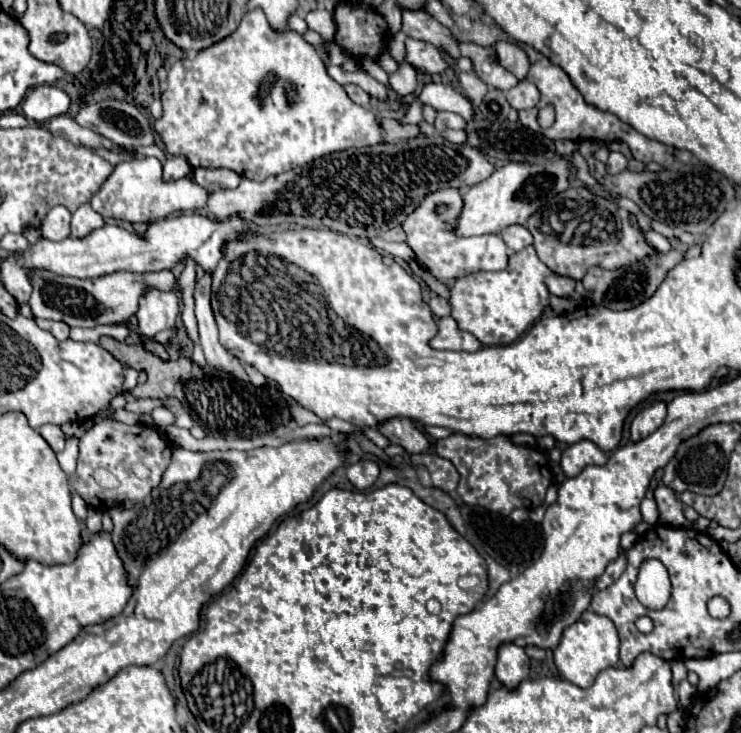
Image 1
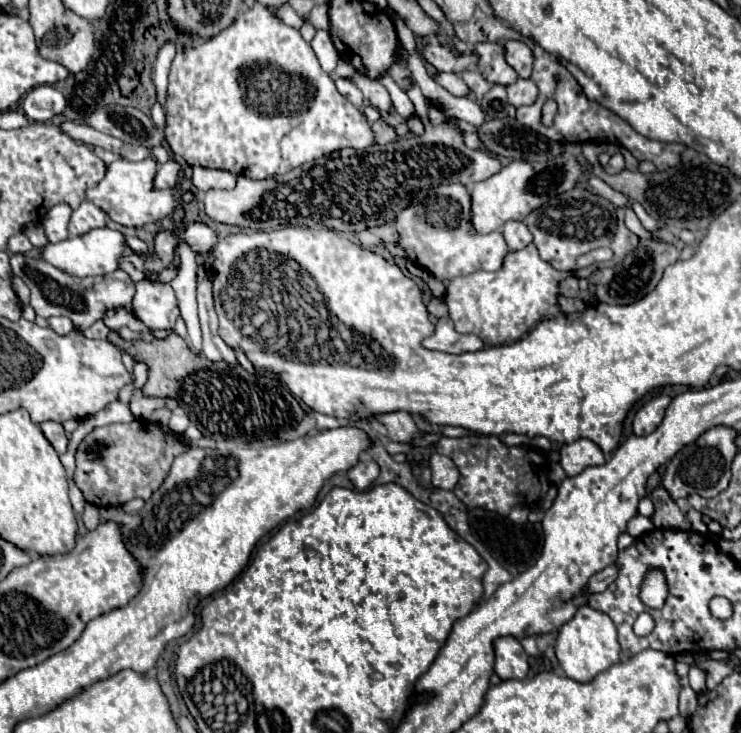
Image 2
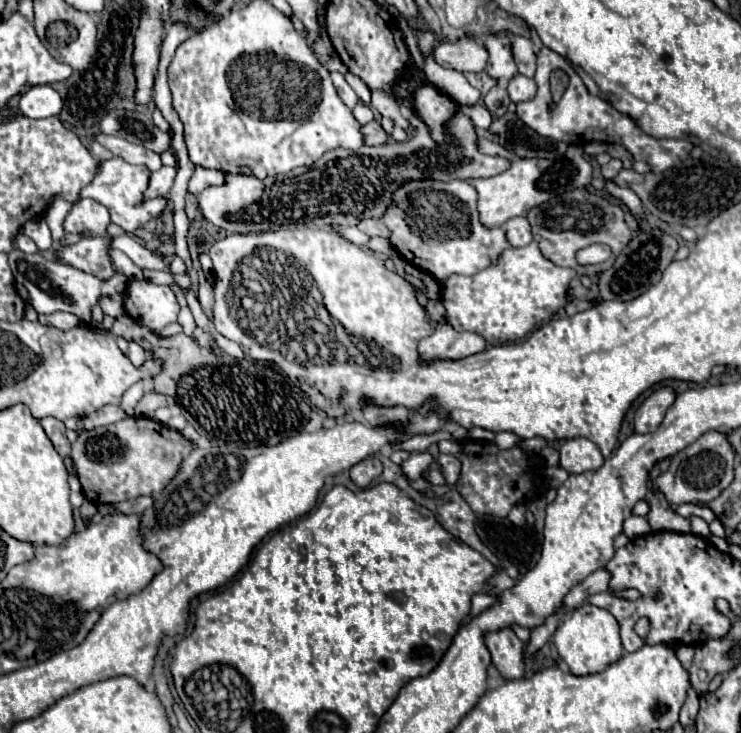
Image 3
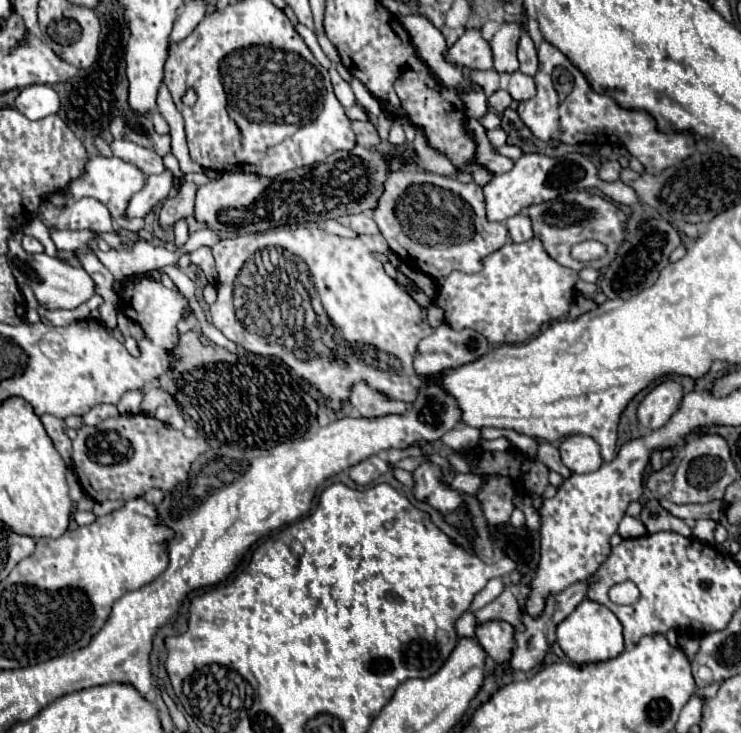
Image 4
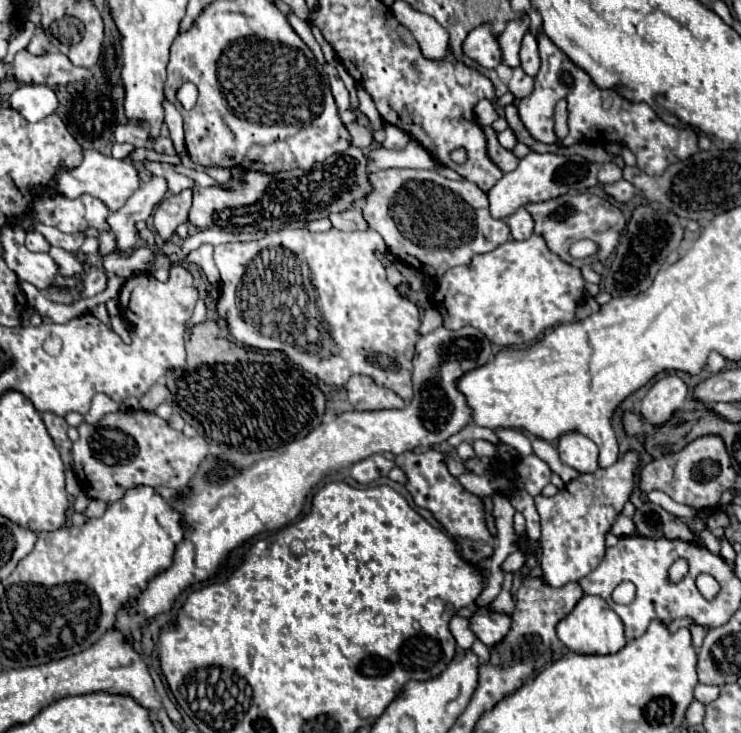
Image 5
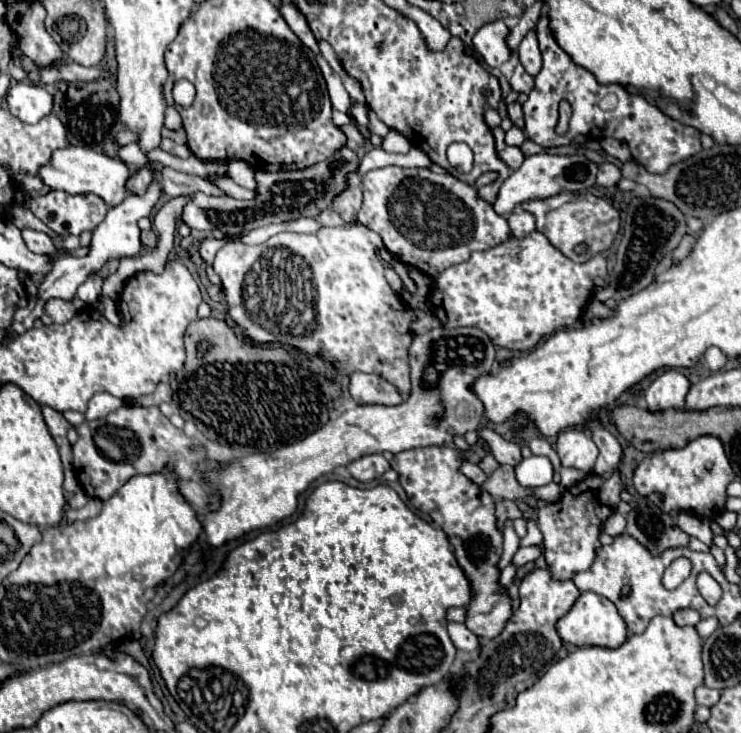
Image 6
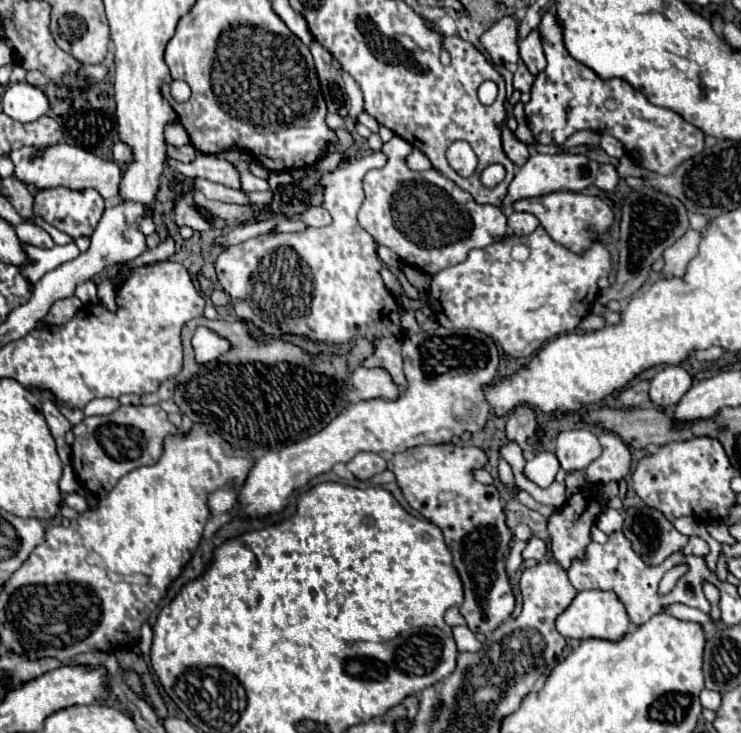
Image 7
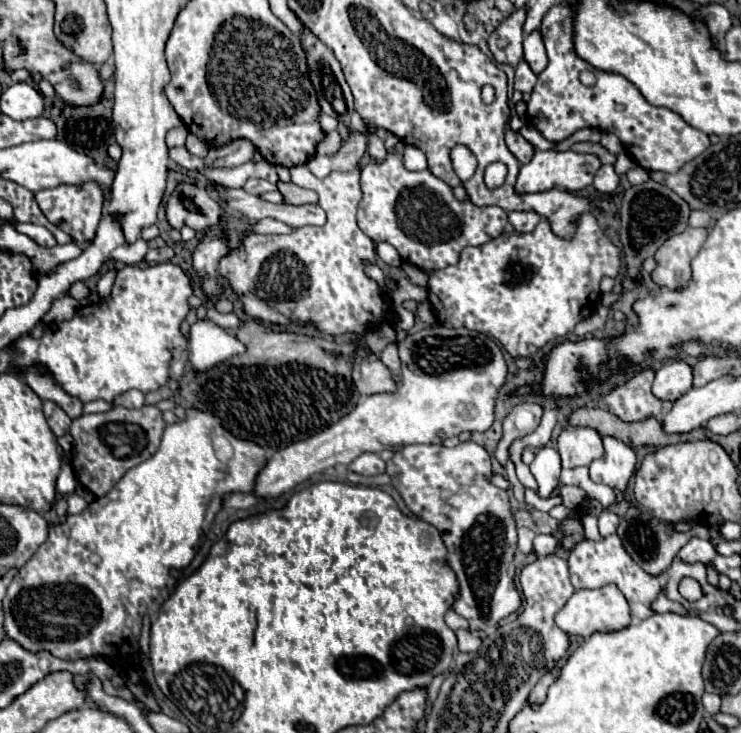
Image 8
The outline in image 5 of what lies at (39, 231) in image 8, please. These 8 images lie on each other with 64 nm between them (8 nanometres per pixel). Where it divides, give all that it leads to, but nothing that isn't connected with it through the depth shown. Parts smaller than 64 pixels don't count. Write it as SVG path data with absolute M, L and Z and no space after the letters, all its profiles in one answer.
M32 232L32 234L26 234L26 248L30 252L48 252L50 244L40 232Z

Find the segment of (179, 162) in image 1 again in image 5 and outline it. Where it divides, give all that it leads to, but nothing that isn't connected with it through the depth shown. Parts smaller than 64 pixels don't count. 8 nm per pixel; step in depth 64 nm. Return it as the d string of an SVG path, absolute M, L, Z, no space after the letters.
M152 176L148 182L144 182L130 198L128 202L118 210L112 212L108 218L110 230L100 232L100 254L108 254L114 250L128 250L136 246L136 228L134 224L138 220L146 220L154 206L166 196L168 182L166 178Z

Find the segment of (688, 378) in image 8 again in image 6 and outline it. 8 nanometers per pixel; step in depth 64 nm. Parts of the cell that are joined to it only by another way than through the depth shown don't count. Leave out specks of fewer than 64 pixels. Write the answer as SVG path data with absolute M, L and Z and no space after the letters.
M666 370L644 392L650 412L664 412L668 408L682 408L690 390L690 382L678 370Z

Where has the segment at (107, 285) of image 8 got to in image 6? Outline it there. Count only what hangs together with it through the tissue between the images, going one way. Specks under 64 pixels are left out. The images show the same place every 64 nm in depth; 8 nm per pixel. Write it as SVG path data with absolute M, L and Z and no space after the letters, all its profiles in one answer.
M104 298L104 300L100 300L100 302L104 304L104 316L106 316L112 324L120 324L120 312L118 312L118 308L116 308L116 302L110 300L110 298Z

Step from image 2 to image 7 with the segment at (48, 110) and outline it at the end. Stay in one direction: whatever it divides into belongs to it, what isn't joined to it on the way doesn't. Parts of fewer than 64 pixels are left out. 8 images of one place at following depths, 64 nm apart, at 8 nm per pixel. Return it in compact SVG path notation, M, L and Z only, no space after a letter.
M18 82L4 92L2 108L18 122L34 122L50 110L50 104L40 88L28 82Z

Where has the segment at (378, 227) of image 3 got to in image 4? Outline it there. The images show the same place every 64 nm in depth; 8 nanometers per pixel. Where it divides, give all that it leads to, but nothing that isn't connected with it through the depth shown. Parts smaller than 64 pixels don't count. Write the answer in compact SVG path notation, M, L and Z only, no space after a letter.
M354 214L354 216L344 216L344 218L338 218L340 224L344 226L350 226L352 230L356 230L358 234L378 234L378 226L376 222L366 216L366 214Z

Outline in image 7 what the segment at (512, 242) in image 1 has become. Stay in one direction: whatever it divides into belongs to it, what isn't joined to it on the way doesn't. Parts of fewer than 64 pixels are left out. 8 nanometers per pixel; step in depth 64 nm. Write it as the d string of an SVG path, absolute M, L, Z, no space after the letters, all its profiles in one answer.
M512 212L508 214L508 226L516 236L528 236L538 228L538 218L528 212Z

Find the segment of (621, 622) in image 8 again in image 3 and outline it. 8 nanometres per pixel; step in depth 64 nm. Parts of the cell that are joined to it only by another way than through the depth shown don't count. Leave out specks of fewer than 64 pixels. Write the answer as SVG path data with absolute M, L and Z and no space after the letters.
M588 602L576 606L556 628L554 644L560 658L568 664L568 670L574 676L586 676L588 672L602 672L608 664L616 662L622 656L622 644L618 634L616 618L602 608L596 608Z

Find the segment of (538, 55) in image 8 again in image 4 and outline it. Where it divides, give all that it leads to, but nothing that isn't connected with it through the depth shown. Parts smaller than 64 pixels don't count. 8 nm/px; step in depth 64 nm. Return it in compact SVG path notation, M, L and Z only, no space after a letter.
M528 34L520 36L518 42L518 62L520 62L520 72L526 76L534 76L538 70L538 56L536 48L532 44L532 38Z

